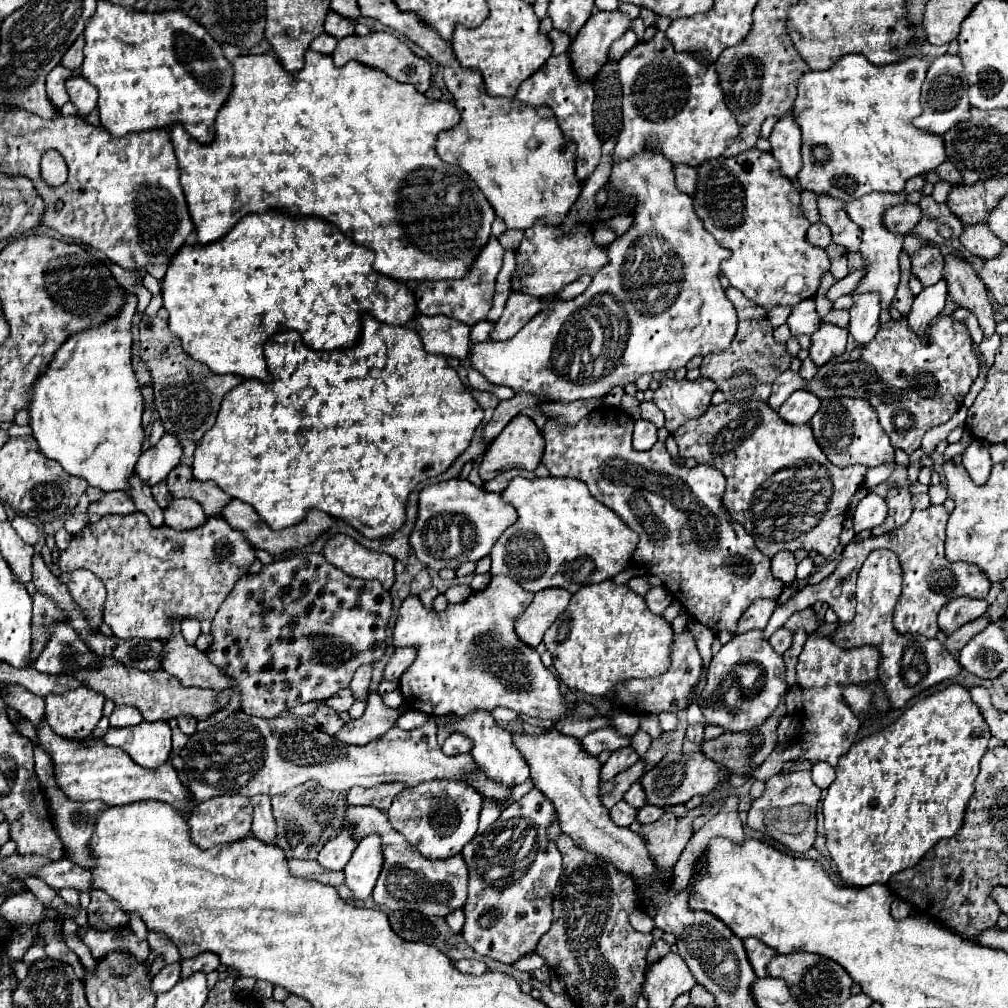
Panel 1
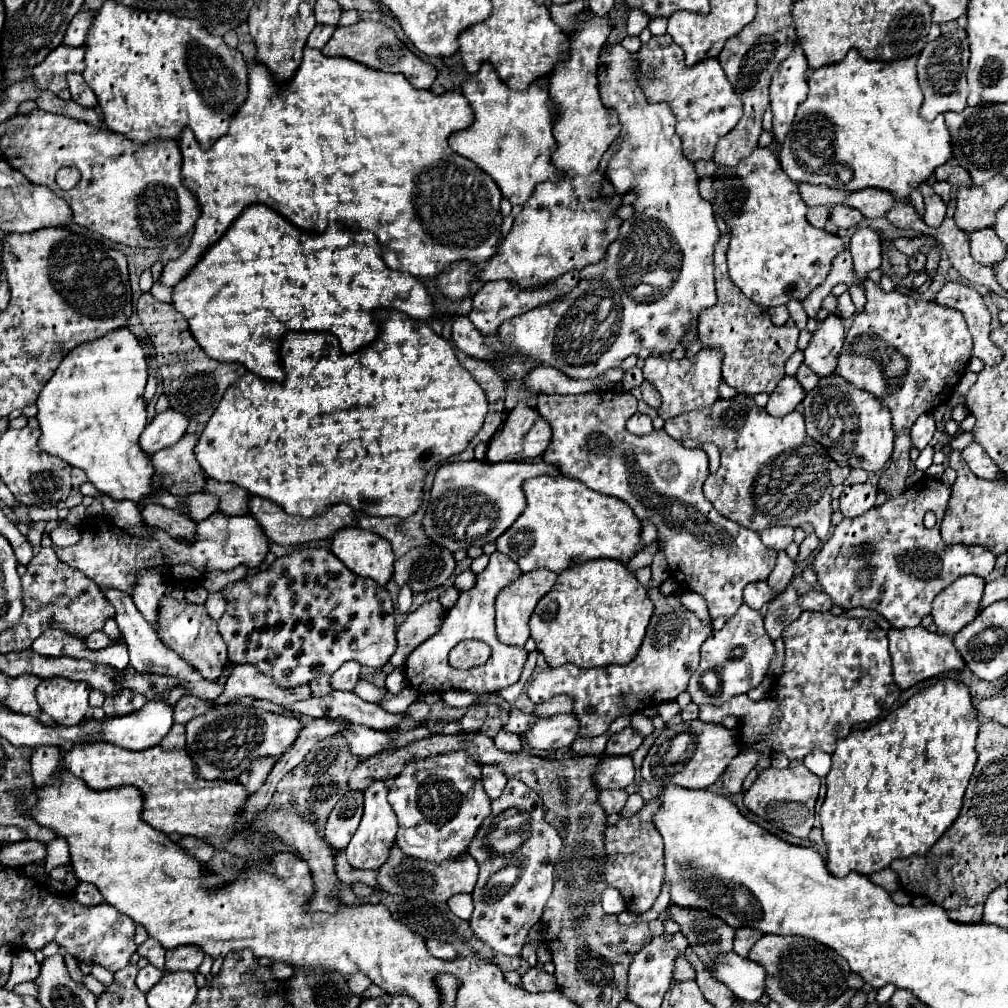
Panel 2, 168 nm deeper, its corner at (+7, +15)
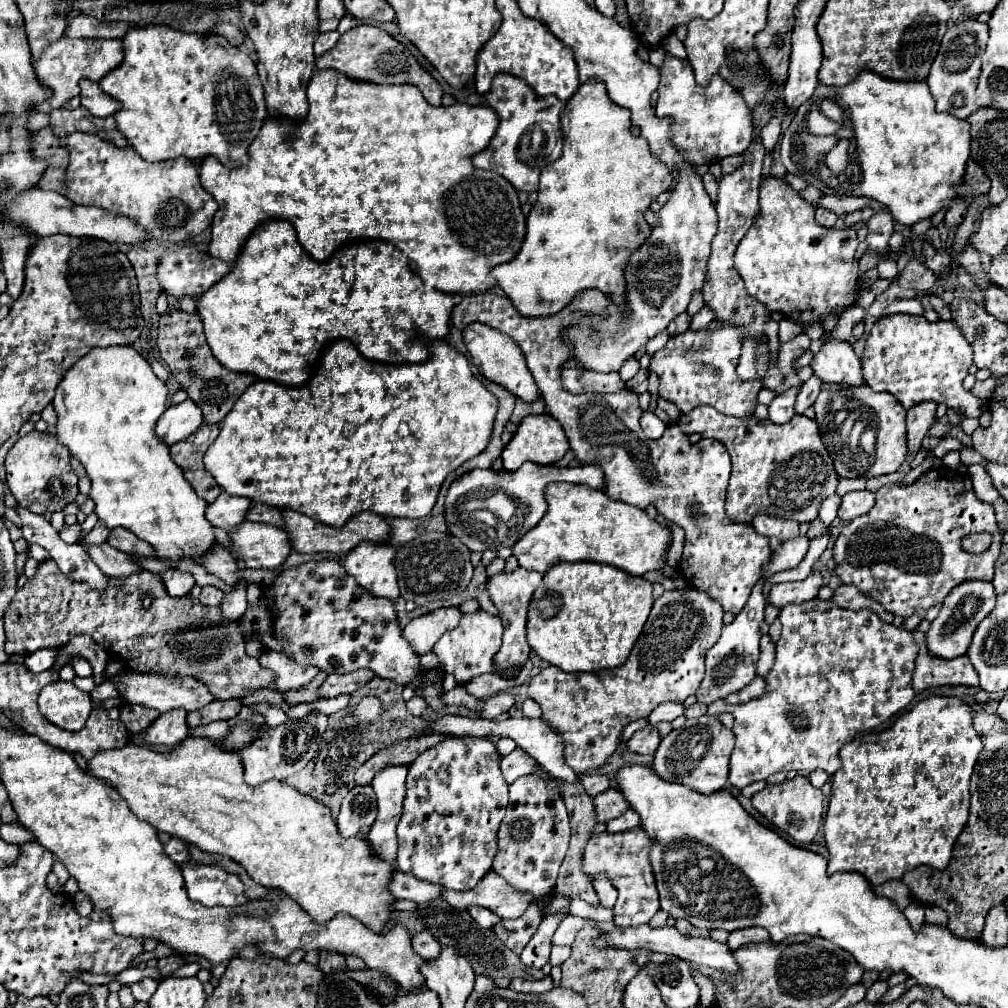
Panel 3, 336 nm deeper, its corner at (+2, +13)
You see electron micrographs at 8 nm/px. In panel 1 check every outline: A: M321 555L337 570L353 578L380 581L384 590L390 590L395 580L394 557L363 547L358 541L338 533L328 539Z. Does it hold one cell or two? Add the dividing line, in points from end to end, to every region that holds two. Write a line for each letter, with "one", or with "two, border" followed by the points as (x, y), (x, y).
A: one

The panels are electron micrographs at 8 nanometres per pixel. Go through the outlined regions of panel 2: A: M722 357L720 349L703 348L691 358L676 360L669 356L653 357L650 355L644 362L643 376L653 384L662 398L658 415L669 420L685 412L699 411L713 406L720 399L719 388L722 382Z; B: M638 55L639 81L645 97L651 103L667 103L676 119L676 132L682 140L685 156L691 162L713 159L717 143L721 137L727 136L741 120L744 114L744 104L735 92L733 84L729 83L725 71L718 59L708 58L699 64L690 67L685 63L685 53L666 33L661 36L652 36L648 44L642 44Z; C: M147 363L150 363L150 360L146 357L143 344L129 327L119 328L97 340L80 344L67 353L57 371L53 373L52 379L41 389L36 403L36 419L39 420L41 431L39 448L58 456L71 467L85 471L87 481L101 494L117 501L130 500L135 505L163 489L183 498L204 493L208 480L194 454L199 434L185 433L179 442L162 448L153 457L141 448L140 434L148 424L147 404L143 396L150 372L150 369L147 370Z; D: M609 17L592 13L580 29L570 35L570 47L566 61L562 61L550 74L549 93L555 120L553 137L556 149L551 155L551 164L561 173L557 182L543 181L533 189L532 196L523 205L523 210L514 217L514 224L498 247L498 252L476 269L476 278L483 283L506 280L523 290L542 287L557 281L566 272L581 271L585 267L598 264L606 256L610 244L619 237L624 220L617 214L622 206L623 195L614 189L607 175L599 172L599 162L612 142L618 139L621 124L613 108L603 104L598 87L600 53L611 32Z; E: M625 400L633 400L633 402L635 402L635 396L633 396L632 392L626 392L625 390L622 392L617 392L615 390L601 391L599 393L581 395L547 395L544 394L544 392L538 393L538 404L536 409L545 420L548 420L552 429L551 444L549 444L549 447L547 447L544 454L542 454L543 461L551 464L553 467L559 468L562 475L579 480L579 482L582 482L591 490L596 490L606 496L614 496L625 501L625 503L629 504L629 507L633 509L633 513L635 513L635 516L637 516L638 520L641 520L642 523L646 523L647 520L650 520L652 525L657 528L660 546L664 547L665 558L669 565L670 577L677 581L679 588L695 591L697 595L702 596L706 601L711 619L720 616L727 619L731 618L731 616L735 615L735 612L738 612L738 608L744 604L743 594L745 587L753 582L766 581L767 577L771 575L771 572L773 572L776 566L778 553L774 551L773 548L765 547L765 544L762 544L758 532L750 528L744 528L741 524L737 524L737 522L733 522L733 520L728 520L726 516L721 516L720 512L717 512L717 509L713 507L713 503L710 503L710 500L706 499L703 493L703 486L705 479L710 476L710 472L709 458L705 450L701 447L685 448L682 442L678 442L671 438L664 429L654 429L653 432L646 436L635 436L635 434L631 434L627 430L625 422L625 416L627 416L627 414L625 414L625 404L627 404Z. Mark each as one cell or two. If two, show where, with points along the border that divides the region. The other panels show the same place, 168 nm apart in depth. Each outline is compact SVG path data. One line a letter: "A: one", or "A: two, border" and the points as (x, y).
A: one
B: one
C: two, border (151, 456), (150, 460), (155, 471), (153, 480), (162, 489)
D: one
E: one

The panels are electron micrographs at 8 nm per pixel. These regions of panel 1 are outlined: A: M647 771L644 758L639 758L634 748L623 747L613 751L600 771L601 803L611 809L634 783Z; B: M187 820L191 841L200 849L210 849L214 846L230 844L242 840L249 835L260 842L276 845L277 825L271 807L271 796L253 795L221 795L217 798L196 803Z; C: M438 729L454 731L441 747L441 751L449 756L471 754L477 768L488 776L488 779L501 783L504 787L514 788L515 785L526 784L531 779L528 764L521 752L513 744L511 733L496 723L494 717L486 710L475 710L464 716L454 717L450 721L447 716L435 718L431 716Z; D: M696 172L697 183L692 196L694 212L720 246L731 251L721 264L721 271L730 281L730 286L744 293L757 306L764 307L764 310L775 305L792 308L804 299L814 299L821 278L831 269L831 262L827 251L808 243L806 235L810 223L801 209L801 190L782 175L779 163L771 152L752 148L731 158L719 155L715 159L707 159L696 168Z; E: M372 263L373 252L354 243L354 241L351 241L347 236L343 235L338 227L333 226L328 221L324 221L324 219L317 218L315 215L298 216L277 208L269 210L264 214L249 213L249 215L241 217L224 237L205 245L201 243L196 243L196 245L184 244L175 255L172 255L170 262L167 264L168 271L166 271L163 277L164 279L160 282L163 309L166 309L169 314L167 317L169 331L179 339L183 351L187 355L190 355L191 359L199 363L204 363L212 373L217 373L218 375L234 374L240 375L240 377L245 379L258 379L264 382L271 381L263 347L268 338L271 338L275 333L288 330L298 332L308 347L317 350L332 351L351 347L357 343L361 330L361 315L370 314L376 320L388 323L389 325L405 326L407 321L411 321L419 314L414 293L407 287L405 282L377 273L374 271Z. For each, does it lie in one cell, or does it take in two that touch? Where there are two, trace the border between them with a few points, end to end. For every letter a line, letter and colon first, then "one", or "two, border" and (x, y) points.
A: two, border (639, 760), (636, 760), (625, 770), (622, 770), (610, 779), (601, 782)
B: two, border (251, 798), (251, 816), (250, 834)
C: two, border (454, 734), (460, 732), (470, 741), (470, 753)
D: one
E: one

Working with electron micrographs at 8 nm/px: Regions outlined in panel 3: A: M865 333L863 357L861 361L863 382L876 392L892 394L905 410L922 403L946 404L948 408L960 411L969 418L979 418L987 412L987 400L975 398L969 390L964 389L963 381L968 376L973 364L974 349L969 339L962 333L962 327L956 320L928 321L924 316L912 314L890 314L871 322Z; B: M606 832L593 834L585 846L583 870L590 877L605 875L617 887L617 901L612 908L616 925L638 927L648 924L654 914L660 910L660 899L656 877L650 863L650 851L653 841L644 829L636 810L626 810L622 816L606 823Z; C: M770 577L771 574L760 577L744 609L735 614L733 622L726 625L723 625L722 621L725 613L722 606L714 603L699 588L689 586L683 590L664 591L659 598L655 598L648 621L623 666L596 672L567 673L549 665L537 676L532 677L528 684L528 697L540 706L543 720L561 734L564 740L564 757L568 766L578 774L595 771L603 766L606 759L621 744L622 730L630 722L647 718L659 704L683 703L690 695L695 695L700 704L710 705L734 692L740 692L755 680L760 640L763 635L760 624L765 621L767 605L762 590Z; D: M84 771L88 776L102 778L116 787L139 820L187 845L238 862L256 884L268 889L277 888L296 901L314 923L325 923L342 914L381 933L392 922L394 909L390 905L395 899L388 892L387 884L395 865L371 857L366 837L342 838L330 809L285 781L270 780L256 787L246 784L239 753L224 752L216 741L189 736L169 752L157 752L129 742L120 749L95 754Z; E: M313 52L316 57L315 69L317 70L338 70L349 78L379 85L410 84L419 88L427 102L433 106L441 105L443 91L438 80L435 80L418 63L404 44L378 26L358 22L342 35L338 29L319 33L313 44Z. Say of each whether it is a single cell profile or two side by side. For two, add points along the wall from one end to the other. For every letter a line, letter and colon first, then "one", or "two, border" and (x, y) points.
A: one
B: two, border (640, 826), (638, 825), (624, 831), (606, 831)
C: two, border (723, 625), (717, 639), (705, 654), (704, 675), (695, 694)
D: one
E: two, border (340, 35), (331, 48), (316, 57)

